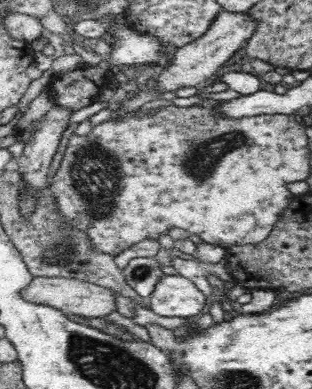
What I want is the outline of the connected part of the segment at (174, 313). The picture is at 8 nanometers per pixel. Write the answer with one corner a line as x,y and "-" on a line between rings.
164,275
148,297
150,309
164,317
195,319
206,307
206,296
187,277

